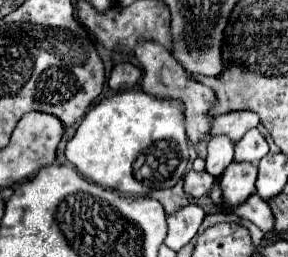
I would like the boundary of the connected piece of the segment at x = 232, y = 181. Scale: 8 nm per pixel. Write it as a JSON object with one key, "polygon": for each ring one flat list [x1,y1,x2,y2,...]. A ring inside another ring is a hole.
{"polygon":[[233,161,221,177,221,197,225,207,237,207,249,199,255,191,257,167,253,163]]}

